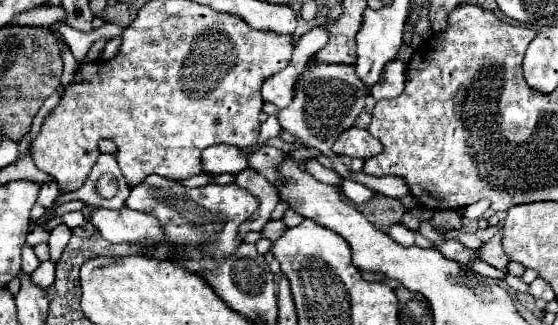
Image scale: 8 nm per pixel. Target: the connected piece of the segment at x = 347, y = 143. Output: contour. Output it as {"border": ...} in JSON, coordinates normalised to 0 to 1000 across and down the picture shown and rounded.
{"border":[[[625,394],[622,406],[615,406],[615,418],[604,425],[604,437],[597,443],[593,455],[600,474],[618,474],[618,480],[629,480],[629,486],[661,486],[661,480],[672,480],[686,462],[686,443],[668,425],[658,400],[651,394]]]}

